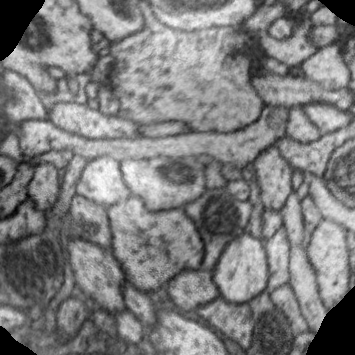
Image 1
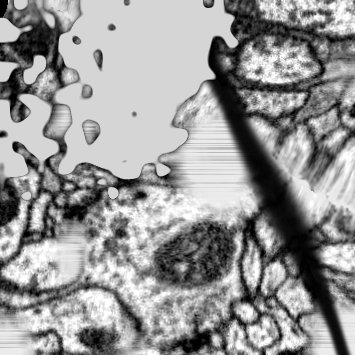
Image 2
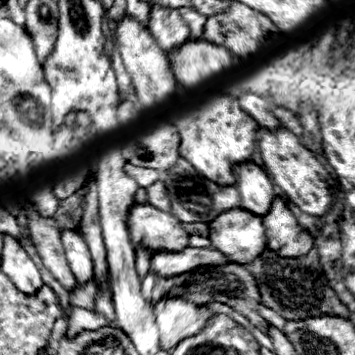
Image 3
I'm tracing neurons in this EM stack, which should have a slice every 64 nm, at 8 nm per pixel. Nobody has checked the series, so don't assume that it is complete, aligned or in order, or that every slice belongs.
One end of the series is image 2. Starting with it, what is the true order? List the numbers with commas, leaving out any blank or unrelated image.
2, 1, 3

